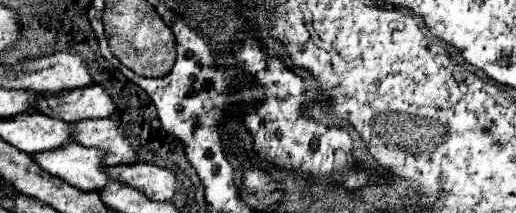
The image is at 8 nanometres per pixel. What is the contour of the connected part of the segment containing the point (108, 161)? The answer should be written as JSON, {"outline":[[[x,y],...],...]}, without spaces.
{"outline":[[[85,119],[75,125],[75,141],[83,147],[97,147],[105,151],[105,165],[131,165],[137,163],[135,151],[129,147],[125,129],[115,119]]]}

